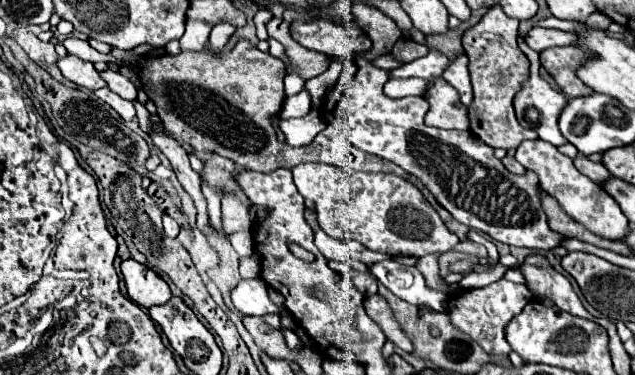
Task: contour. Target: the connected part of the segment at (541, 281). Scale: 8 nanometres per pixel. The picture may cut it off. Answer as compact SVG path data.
M533 253L533 255L525 257L525 261L521 265L521 273L525 277L527 289L533 295L547 297L559 309L563 309L571 315L593 319L585 311L585 307L581 305L581 301L575 295L575 291L573 291L571 283L567 281L567 277L563 277L559 271L555 271L543 253Z

